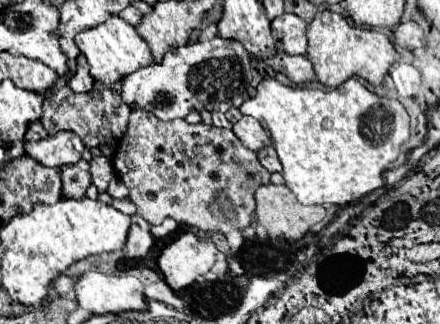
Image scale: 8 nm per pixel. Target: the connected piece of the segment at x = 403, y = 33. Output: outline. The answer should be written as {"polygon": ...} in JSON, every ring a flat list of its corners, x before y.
{"polygon":[[416,22,398,24,394,38,396,38,396,44,406,48,406,50,416,50,416,48,422,46,422,30]]}

